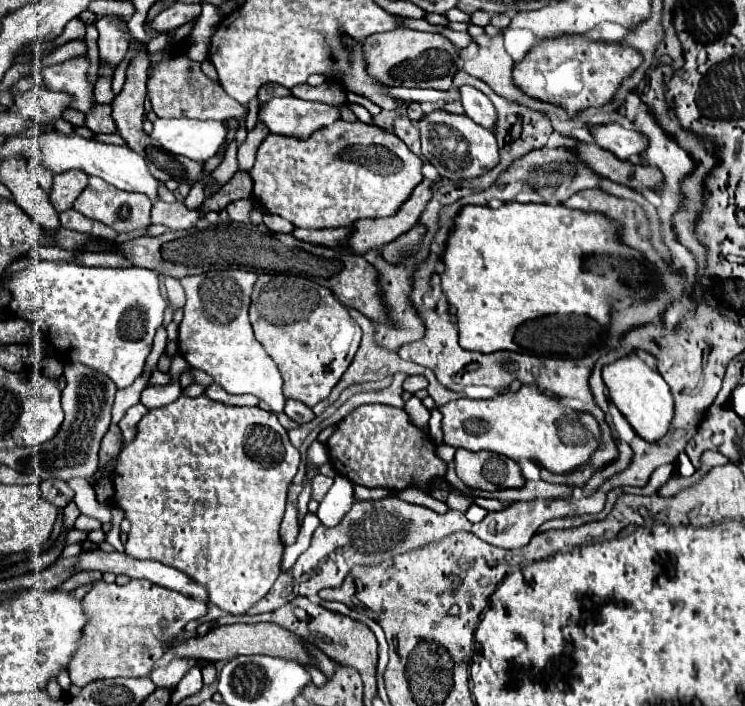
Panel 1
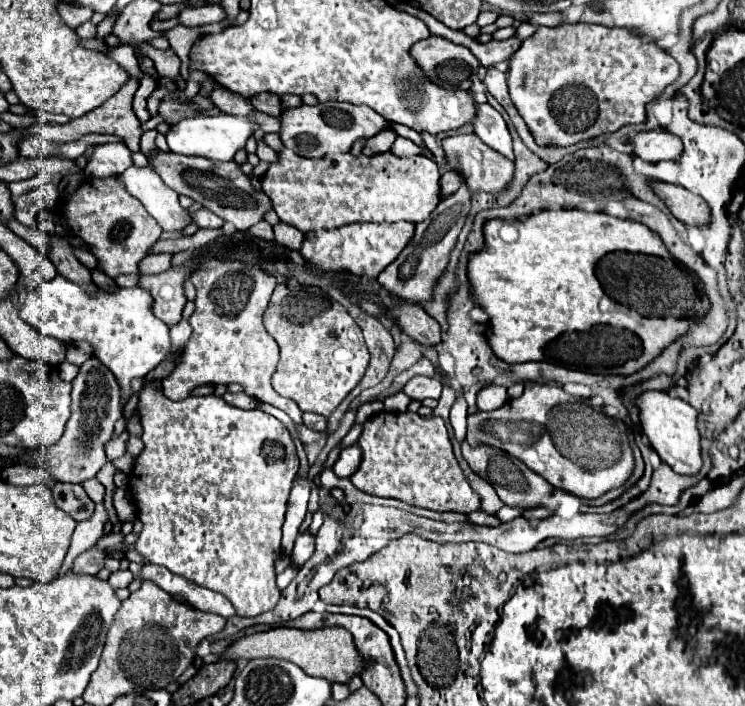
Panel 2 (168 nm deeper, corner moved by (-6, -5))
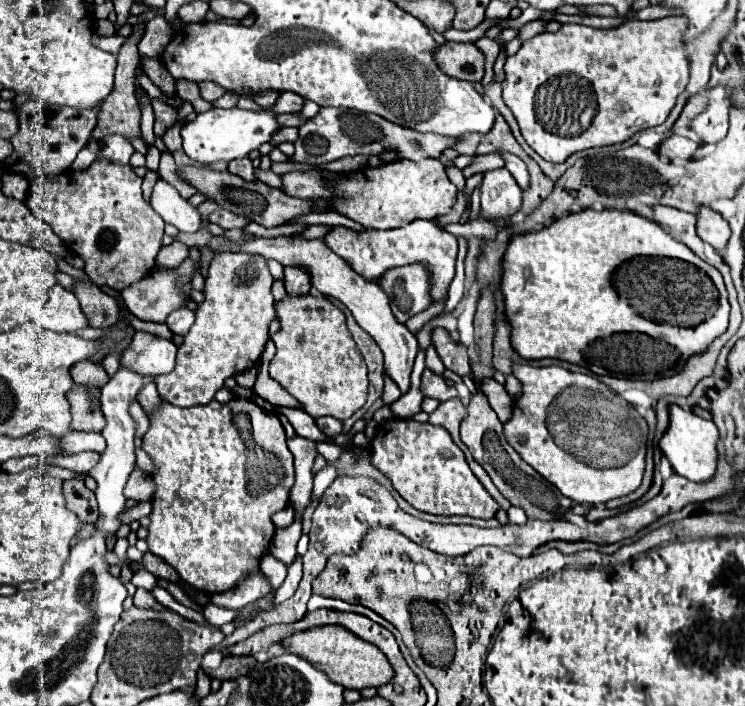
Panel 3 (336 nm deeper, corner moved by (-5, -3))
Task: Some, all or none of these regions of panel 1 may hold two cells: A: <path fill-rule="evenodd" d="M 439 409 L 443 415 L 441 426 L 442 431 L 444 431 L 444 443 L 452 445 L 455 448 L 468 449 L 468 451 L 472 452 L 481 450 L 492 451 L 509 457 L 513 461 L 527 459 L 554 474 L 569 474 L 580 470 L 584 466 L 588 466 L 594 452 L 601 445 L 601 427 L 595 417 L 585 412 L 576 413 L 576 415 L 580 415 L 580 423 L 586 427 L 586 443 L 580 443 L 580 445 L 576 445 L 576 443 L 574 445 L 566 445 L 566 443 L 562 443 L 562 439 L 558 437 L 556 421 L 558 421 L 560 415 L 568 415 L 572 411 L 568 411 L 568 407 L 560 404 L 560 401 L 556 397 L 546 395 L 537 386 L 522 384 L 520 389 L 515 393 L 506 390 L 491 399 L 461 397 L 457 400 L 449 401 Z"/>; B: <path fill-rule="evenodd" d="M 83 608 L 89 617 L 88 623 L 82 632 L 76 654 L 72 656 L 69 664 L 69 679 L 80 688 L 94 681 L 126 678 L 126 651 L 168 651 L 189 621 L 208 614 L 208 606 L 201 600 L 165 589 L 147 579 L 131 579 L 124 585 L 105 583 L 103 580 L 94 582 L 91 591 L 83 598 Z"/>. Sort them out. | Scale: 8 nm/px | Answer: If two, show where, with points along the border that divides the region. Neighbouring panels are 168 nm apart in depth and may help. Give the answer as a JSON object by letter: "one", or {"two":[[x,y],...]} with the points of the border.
{"A":"one","B":"one"}

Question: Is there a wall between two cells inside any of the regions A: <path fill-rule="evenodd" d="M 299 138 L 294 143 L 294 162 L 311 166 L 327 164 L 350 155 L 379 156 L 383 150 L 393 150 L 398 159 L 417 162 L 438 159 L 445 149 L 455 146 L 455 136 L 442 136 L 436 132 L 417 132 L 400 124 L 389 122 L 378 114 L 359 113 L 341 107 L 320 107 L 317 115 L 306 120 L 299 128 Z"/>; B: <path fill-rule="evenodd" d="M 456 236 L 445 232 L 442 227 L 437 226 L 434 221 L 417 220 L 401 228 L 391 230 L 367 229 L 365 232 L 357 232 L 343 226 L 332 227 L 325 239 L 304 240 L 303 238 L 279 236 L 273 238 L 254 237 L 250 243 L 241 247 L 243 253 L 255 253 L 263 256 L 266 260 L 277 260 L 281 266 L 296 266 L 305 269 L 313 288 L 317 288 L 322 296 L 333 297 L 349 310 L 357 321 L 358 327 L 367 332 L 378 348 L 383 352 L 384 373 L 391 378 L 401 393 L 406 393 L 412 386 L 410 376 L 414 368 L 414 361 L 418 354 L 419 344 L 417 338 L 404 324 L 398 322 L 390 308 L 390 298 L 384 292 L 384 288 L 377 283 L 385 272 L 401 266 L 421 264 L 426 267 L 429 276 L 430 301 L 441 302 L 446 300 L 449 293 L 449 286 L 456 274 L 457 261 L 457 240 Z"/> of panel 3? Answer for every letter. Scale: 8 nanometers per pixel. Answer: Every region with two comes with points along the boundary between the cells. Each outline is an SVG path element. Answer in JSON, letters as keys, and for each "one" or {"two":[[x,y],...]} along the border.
{"A":"one","B":{"two":[[324,239],[324,242],[357,272],[366,279],[375,281]]}}

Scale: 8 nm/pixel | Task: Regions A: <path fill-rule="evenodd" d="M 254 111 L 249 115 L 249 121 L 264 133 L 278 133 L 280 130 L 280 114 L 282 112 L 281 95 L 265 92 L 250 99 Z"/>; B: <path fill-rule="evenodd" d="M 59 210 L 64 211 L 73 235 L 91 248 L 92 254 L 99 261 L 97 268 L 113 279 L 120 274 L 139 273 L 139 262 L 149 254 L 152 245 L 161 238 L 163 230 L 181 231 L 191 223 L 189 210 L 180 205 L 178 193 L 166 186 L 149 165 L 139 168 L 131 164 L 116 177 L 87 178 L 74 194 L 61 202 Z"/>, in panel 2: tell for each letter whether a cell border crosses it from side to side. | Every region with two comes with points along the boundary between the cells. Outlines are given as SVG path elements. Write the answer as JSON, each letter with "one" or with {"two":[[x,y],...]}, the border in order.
{"A":{"two":[[254,109],[266,113],[278,117]]},"B":{"two":[[116,177],[123,187],[142,204],[163,229]]}}

